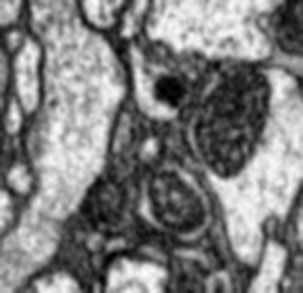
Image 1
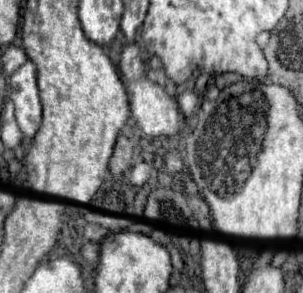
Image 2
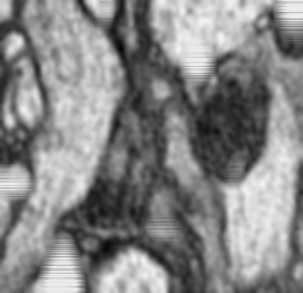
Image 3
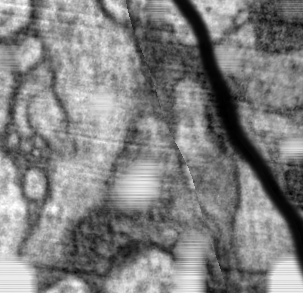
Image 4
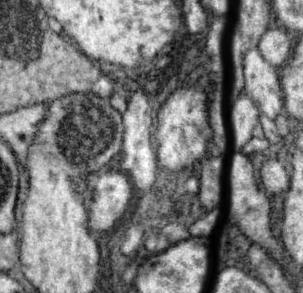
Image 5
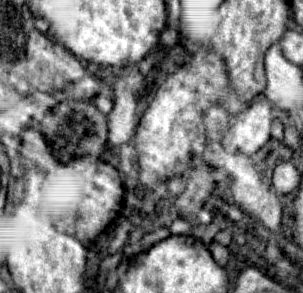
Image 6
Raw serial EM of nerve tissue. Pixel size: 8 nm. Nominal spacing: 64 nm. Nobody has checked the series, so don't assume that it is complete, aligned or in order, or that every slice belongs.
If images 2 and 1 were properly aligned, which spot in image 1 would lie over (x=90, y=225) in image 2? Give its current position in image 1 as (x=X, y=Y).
(x=89, y=238)

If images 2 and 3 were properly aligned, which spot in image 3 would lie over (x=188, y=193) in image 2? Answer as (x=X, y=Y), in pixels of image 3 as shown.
(x=189, y=173)

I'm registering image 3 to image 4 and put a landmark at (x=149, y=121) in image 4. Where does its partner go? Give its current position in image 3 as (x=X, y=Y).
(x=130, y=115)

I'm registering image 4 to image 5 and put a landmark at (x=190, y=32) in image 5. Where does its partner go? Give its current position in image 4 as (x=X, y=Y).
(x=144, y=11)

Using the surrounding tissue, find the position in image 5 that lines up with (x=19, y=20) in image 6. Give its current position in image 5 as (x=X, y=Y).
(x=33, y=20)

